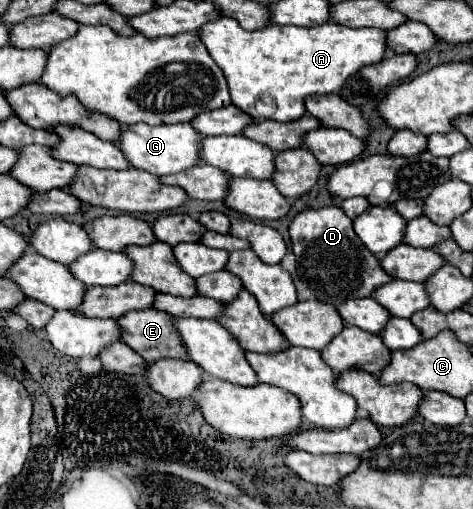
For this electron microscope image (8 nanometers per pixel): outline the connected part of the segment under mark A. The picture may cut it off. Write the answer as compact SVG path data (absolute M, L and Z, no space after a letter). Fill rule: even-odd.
M219 18L199 30L211 58L223 68L231 102L255 120L293 122L307 116L305 98L339 92L345 80L365 66L385 60L387 32L379 28L349 28L325 22L313 28L269 24L263 30L243 30L235 18Z

